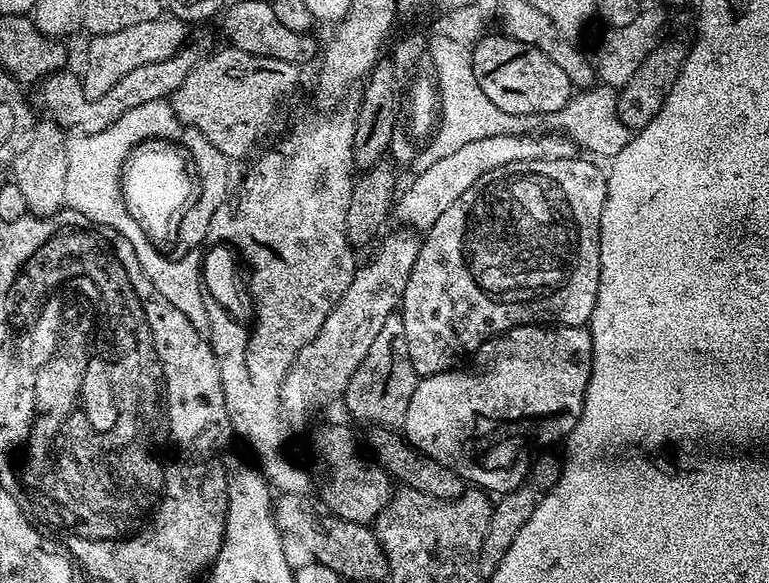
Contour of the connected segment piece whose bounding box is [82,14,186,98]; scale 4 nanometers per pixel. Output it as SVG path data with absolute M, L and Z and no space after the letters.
M164 14L158 20L138 22L126 30L118 30L109 36L89 39L88 61L84 64L84 76L82 74L84 93L93 98L104 96L106 90L113 88L118 78L134 70L134 66L158 62L172 56L186 42L184 28L186 28L185 21L171 14Z

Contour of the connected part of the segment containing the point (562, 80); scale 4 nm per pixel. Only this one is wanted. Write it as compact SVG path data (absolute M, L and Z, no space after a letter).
M484 42L475 45L471 53L472 69L478 86L482 86L482 94L486 94L486 98L490 98L490 102L498 106L498 110L506 110L506 114L527 118L535 112L555 114L568 105L574 86L566 78L566 74L562 74L562 70L554 66L550 58L546 58L546 54L535 50L524 50L528 52L520 52L517 56L512 56L509 60L500 60L493 68L488 68L486 45Z

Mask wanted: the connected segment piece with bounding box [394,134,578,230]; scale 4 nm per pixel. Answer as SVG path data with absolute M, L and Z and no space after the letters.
M520 134L487 136L478 138L474 142L466 142L466 146L454 150L454 154L449 154L446 158L434 162L434 166L415 173L411 177L412 185L405 192L403 189L399 193L398 203L394 208L395 215L397 217L400 215L406 223L413 224L413 226L408 225L413 229L427 230L434 222L438 222L442 210L446 210L446 206L454 206L454 202L458 198L462 198L462 194L466 190L470 190L470 186L474 186L474 182L478 182L478 178L482 174L486 174L498 166L504 166L506 162L557 160L576 156L578 152L577 145L563 135L560 135L561 137L544 136L541 140L535 140L532 136L518 135Z

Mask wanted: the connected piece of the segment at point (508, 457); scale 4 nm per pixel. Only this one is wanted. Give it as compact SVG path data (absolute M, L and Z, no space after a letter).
M519 324L517 328L512 329L510 334L493 336L481 348L476 349L471 360L472 365L469 368L462 369L461 372L447 370L439 372L437 376L423 377L414 390L414 398L410 398L410 406L408 407L408 413L404 416L402 428L406 433L409 445L413 449L421 448L424 451L421 453L427 454L432 458L447 458L449 461L461 460L462 463L469 464L466 476L473 485L479 486L484 490L491 490L493 493L496 491L496 494L503 494L513 487L514 484L514 480L508 477L508 472L514 471L515 468L527 469L534 453L543 449L547 445L544 444L547 440L556 440L560 435L563 437L565 433L570 434L576 428L576 423L579 422L580 415L584 412L584 396L588 393L588 383L592 377L592 334L584 326L566 328L563 326Z

